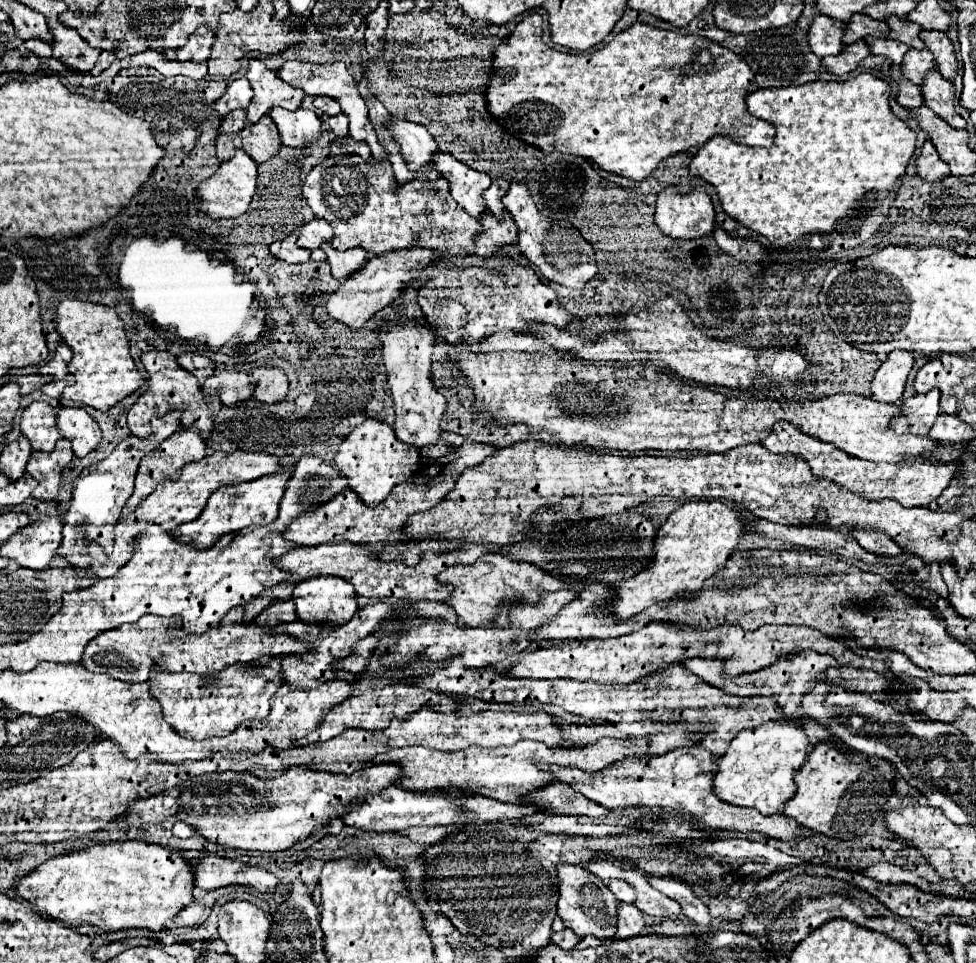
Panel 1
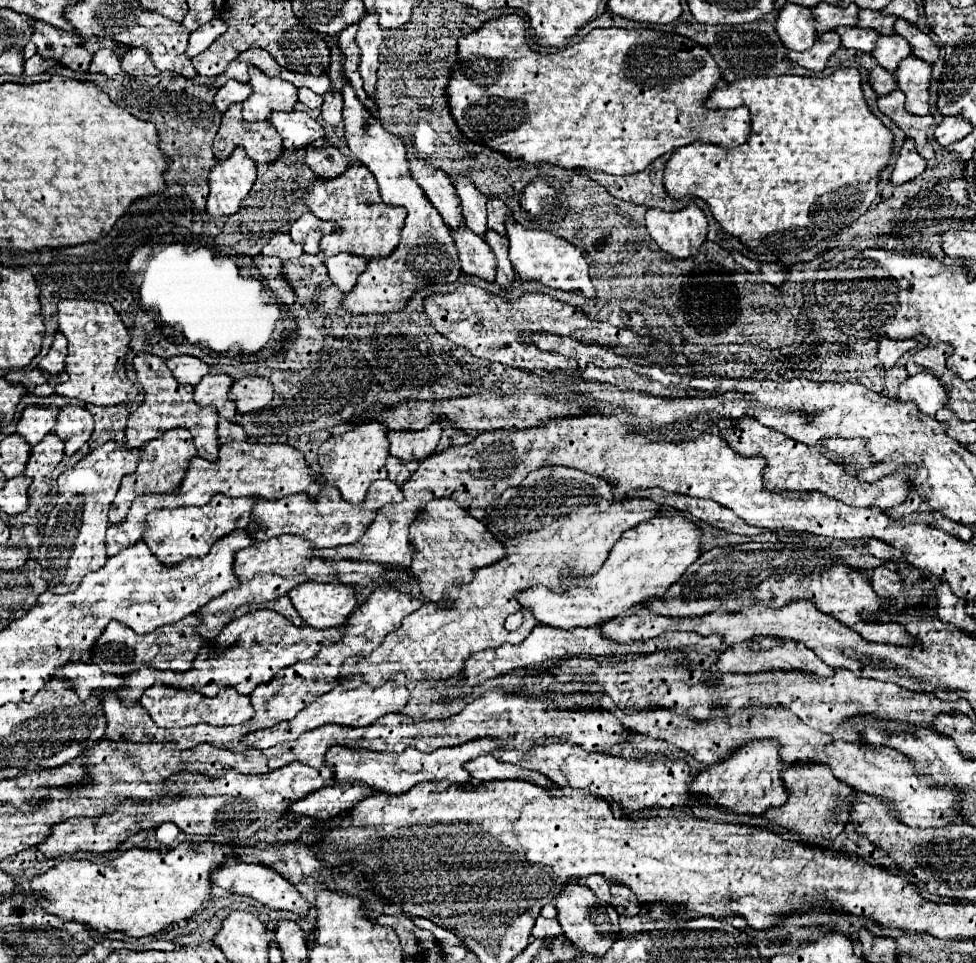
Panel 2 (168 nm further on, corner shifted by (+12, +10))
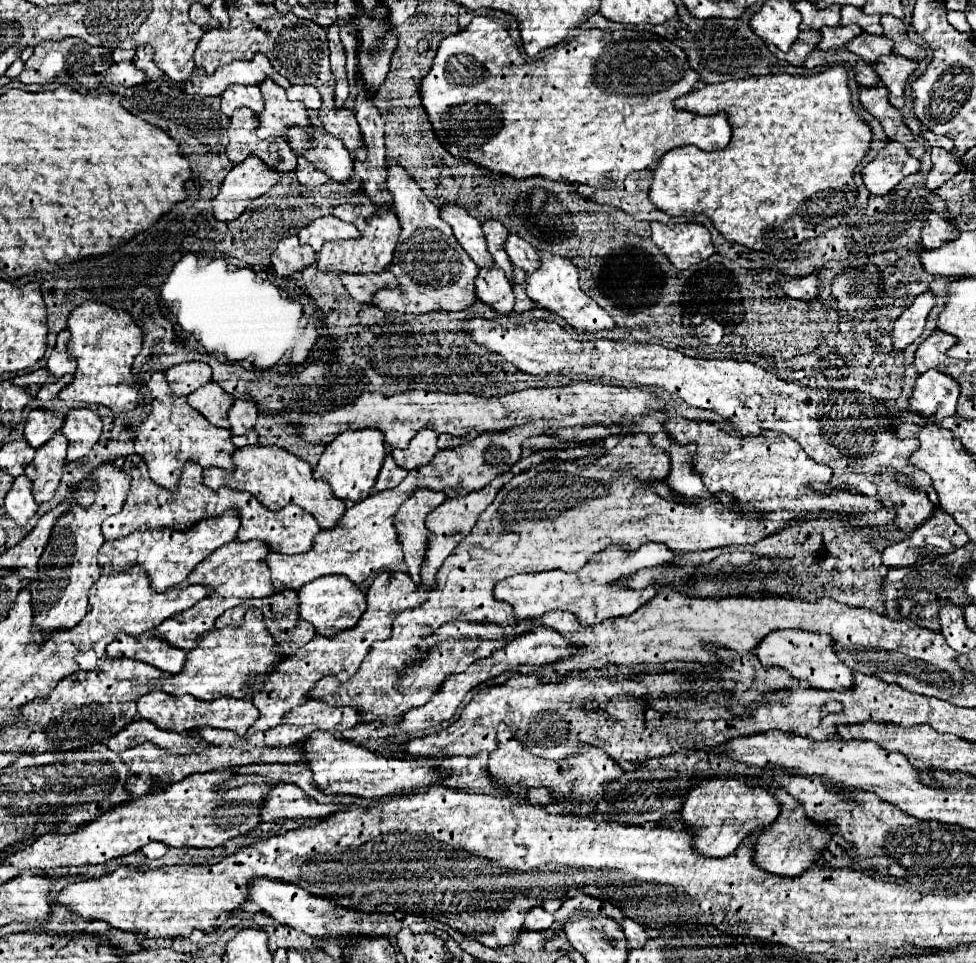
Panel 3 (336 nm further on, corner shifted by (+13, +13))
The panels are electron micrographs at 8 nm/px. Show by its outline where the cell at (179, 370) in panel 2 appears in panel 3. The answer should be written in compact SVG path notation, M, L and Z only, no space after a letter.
M182 362L170 366L166 378L176 396L188 396L212 380L212 370L206 362Z

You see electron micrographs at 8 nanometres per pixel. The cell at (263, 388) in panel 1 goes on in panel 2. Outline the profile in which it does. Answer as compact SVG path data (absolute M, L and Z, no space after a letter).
M243 377L233 383L229 399L239 413L253 413L269 405L273 399L273 387L265 377Z

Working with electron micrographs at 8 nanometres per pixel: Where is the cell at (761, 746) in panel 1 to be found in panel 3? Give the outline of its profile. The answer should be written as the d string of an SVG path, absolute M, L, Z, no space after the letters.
M724 776L706 780L700 786L690 788L682 806L682 820L696 836L694 848L700 854L712 858L732 854L744 836L756 832L756 828L772 824L778 814L780 804L772 796L768 786L748 784L744 776Z

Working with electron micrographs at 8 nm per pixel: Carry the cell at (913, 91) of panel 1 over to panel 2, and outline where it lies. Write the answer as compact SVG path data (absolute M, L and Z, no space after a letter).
M879 65L869 67L869 83L877 95L883 95L883 93L897 89L897 85L893 85L893 73L881 69Z

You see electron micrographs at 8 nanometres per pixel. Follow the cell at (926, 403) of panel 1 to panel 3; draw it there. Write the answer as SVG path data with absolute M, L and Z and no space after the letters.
M928 370L916 378L910 396L910 410L936 422L956 412L956 402L960 396L960 386L954 378L938 372Z

